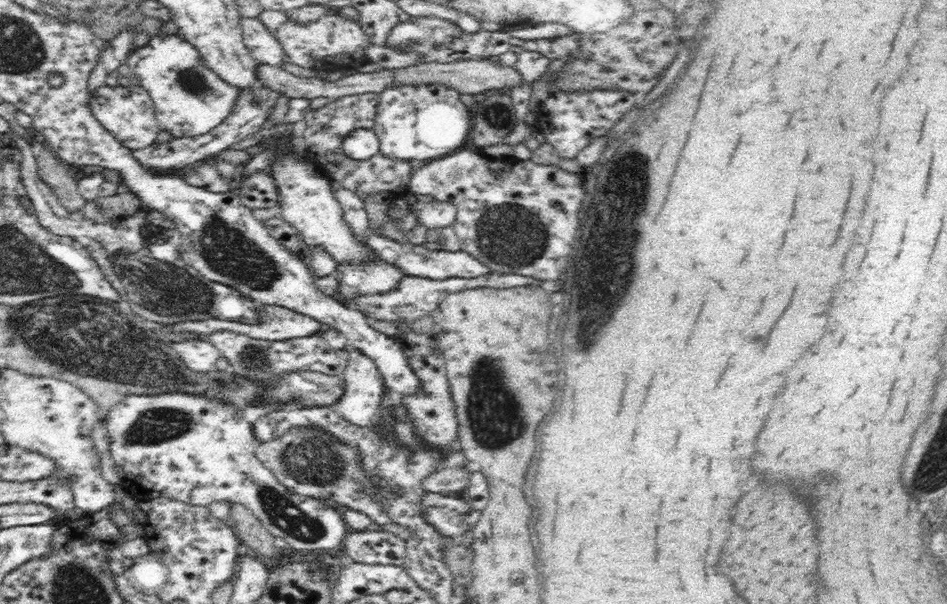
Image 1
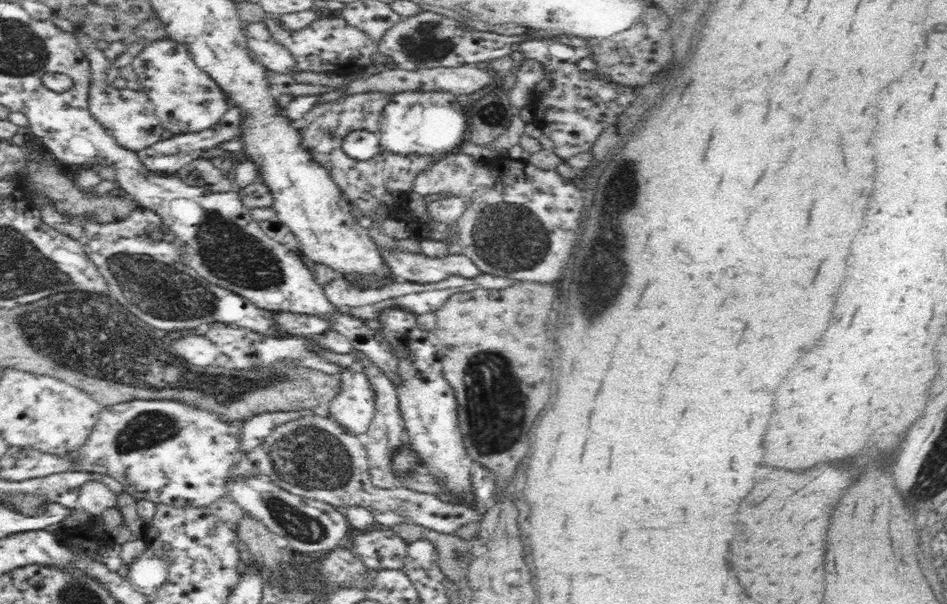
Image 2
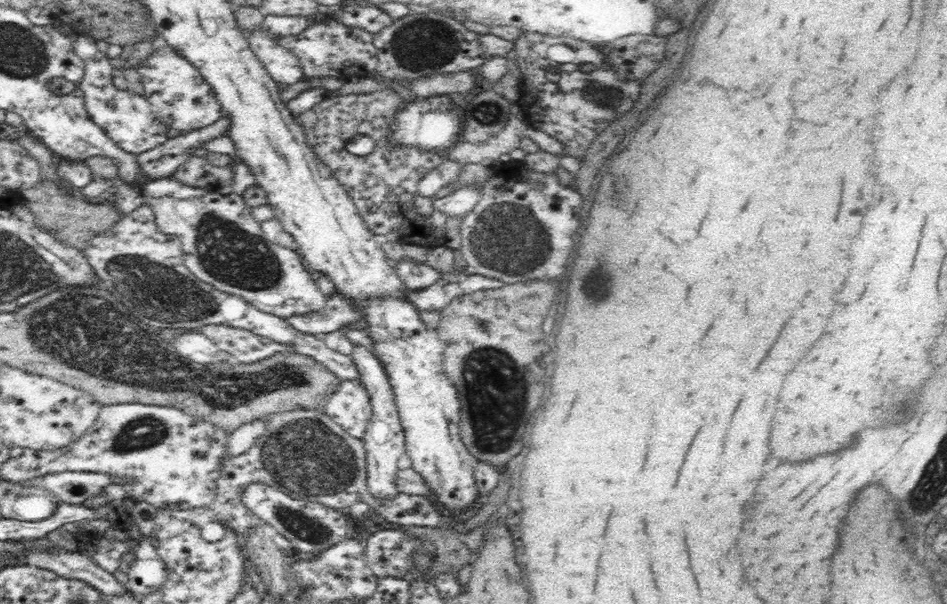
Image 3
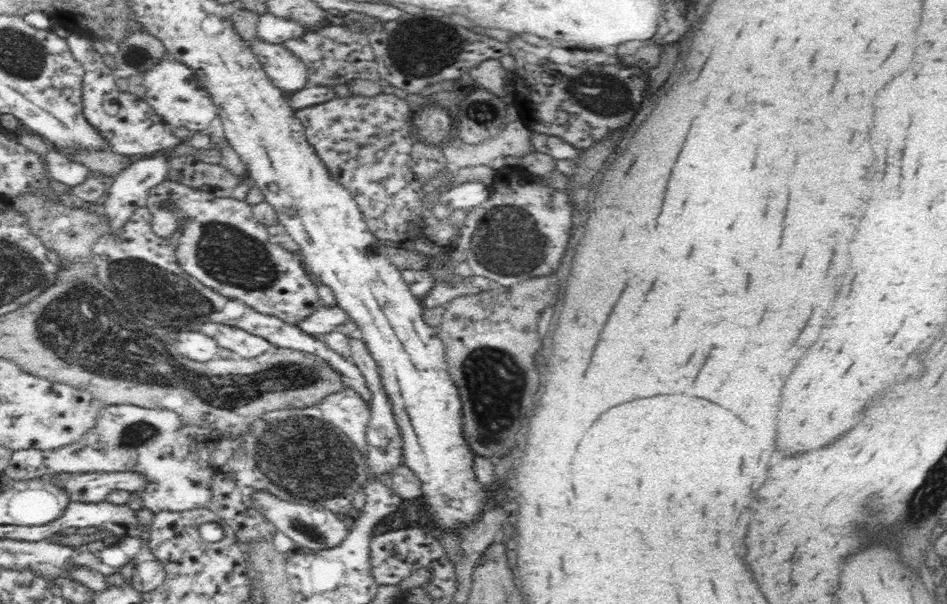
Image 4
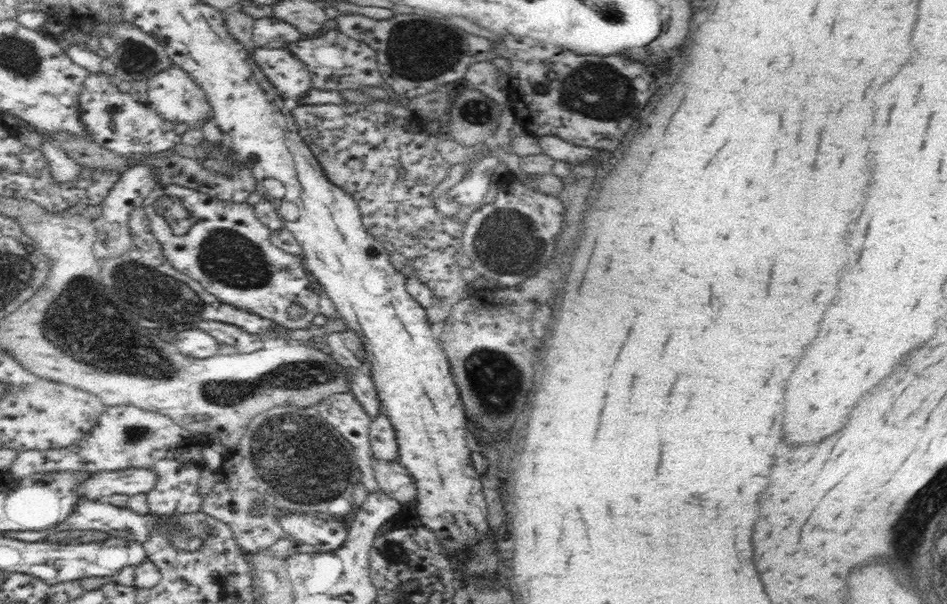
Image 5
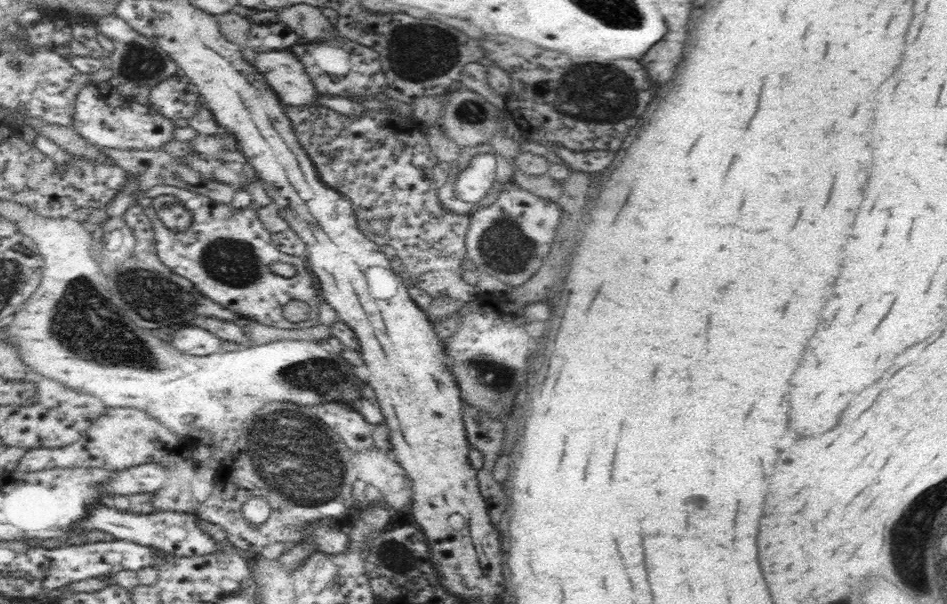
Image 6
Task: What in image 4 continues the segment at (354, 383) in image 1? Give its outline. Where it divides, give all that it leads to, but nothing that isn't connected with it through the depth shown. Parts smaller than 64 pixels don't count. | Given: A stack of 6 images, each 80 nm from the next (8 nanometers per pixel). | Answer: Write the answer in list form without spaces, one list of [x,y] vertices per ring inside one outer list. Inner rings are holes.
[[[343,388],[330,394],[318,408],[323,420],[331,423],[340,433],[346,436],[360,436],[364,440],[364,432],[371,420],[371,410],[354,389]]]

